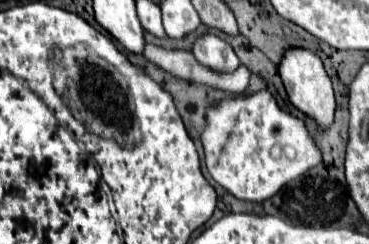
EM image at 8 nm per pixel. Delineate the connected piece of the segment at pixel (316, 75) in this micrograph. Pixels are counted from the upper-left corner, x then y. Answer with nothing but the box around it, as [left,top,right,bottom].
[280,48,334,128]

